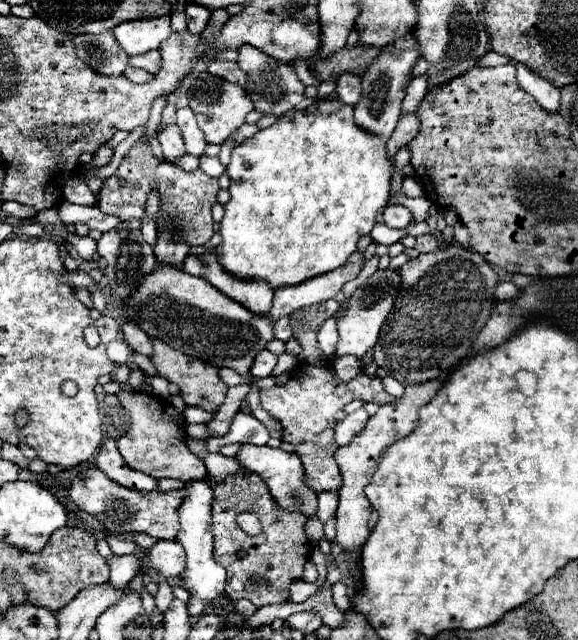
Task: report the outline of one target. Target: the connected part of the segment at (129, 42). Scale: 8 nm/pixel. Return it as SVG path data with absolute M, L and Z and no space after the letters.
M170 16L138 18L114 28L114 36L128 56L136 56L136 54L144 54L148 50L160 48L160 44L170 34L172 34Z

